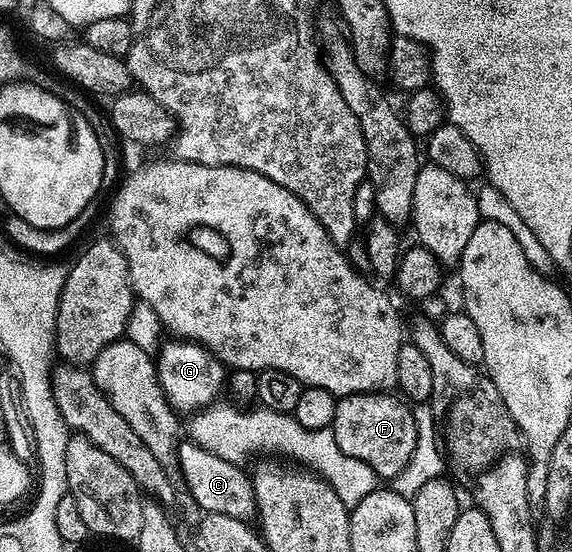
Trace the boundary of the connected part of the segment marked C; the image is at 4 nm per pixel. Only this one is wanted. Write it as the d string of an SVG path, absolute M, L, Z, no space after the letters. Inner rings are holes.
M191 442L181 443L178 450L180 478L187 495L194 498L201 513L230 514L230 518L238 518L245 522L256 516L256 499L252 493L252 478L239 464L226 462L226 458L218 458L218 454L210 454L202 446Z

